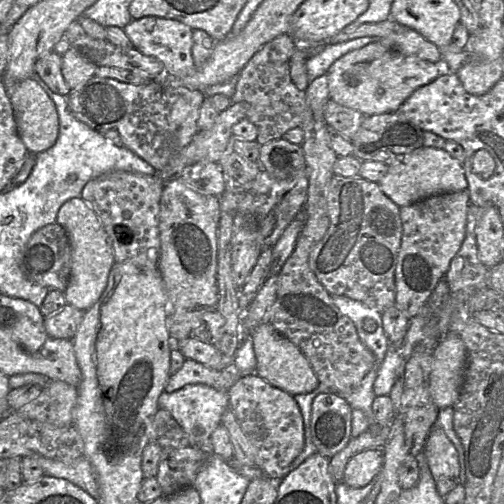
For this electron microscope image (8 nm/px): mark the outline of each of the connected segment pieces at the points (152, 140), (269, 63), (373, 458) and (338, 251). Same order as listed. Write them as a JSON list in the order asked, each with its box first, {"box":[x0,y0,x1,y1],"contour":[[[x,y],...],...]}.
[{"box":[66,76,205,173],"contour":[[[94,76],[71,90],[66,99],[78,121],[99,133],[117,130],[123,146],[158,173],[199,132],[197,122],[205,95],[202,90],[165,86],[161,79],[134,85]]]},{"box":[233,34,310,146],"contour":[[[282,34],[266,43],[236,77],[233,103],[247,102],[246,119],[258,129],[256,141],[260,146],[283,138],[291,129],[305,125],[310,120],[310,109],[305,91],[299,90],[290,76],[290,59],[296,49],[296,41],[290,34]]]},{"box":[343,450,382,489],"contour":[[[382,450],[361,452],[348,461],[344,470],[343,482],[353,489],[364,488],[376,480],[382,465]]]},{"box":[309,175,402,314],"contour":[[[334,175],[328,186],[329,227],[309,254],[309,266],[331,296],[344,296],[380,314],[396,304],[395,270],[402,241],[400,207],[375,182]]]}]

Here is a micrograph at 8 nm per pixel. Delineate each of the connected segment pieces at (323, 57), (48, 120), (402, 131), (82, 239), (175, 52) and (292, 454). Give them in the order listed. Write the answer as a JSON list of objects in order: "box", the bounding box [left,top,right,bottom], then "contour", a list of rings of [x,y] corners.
[{"box":[306,37,378,82],"contour":[[[359,37],[347,42],[322,47],[307,60],[306,67],[309,81],[311,82],[320,76],[326,75],[330,66],[340,57],[373,42],[378,41],[373,37]]]},{"box":[2,78,59,156],"contour":[[[34,78],[12,85],[6,85],[3,79],[2,82],[14,112],[18,135],[29,155],[35,156],[51,148],[55,144],[59,132],[58,115],[53,101]]]},{"box":[350,112,424,165],"contour":[[[397,112],[365,117],[350,141],[353,145],[353,156],[360,161],[375,161],[386,165],[424,146],[423,131]]]},{"box":[56,197,115,312],"contour":[[[80,197],[61,206],[56,223],[64,229],[71,249],[70,277],[63,292],[66,305],[85,312],[100,299],[107,286],[109,273],[115,264],[112,244],[94,211]]]},{"box":[123,16,197,79],"contour":[[[147,16],[131,20],[123,31],[135,49],[162,63],[165,75],[173,79],[181,79],[193,74],[197,69],[192,58],[193,30],[189,26],[173,19]]]},{"box":[227,373,304,483],"contour":[[[255,373],[238,377],[227,395],[229,409],[249,442],[255,465],[267,478],[278,483],[290,471],[290,465],[304,447],[303,418],[297,402]]]}]

